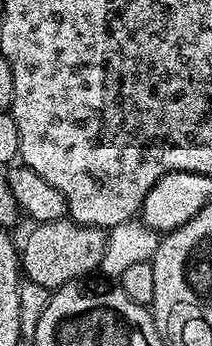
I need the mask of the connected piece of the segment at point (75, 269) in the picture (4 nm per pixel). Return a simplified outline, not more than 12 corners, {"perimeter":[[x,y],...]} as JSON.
{"perimeter":[[40,222],[20,246],[25,277],[53,292],[102,264],[105,229]]}

